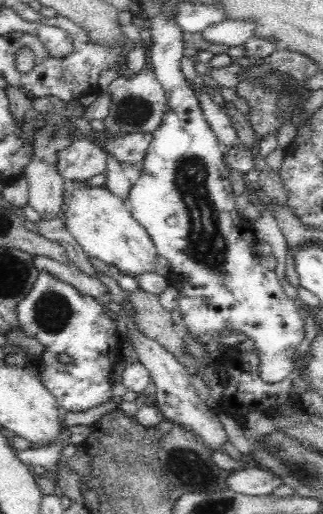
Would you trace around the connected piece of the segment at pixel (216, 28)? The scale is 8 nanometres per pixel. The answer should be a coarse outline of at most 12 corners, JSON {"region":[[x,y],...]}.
{"region":[[221,20],[202,37],[217,45],[243,45],[255,21]]}

